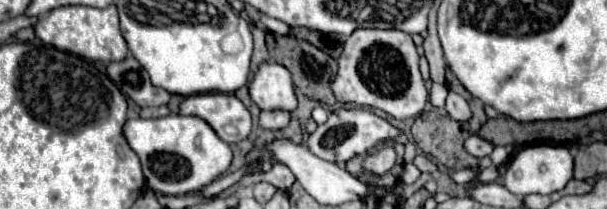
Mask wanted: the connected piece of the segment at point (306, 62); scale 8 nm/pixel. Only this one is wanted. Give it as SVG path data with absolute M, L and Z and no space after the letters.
M267 31L267 49L269 49L269 57L275 63L281 63L291 75L295 85L311 99L321 101L325 105L335 105L337 99L333 99L333 89L331 89L331 81L333 75L337 75L337 61L333 57L329 57L327 53L323 53L321 49L313 47L307 41L295 39L291 35L273 35Z

